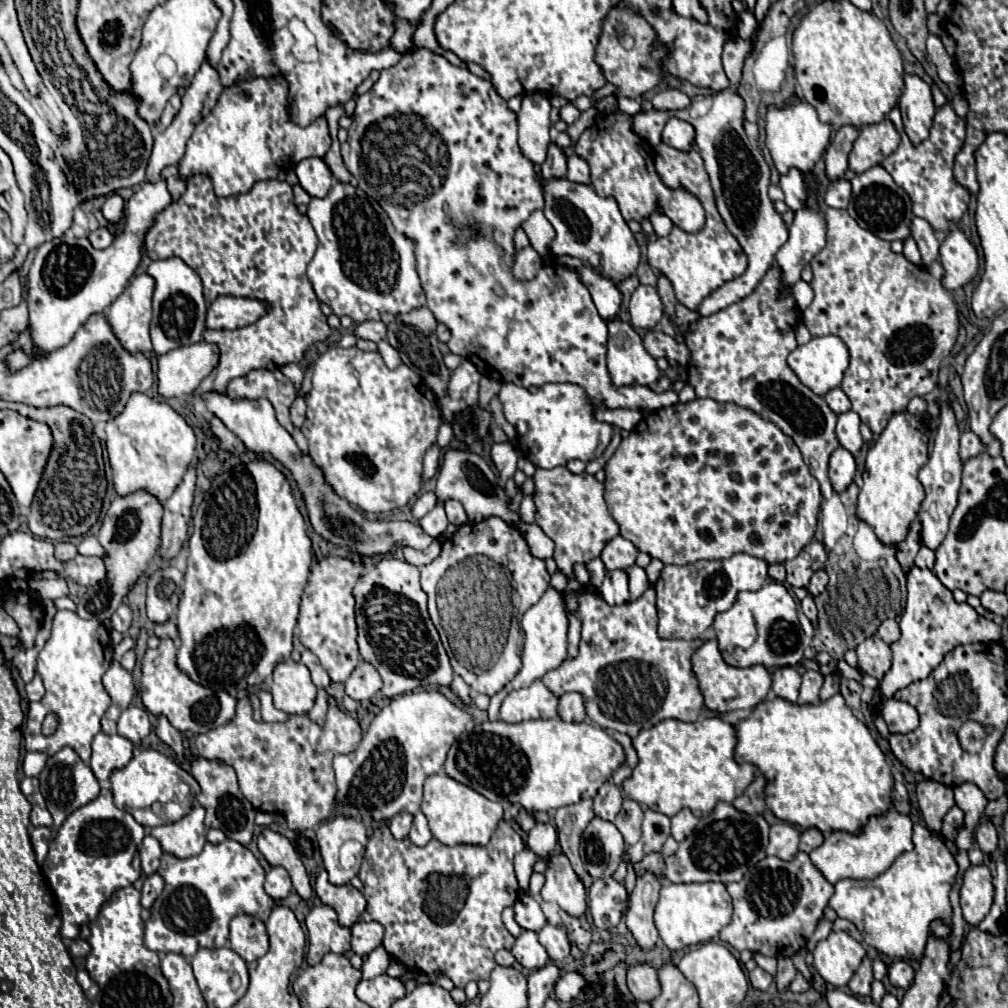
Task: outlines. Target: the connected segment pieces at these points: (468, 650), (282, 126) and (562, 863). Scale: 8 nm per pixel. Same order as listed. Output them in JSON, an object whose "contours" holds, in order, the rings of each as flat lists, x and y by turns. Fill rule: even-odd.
{"contours":[[[489,520,477,524,465,524,459,528,455,538,443,542,441,554,421,568,421,586,425,590,435,592,437,610,441,618,441,626,447,634,451,648,451,666,455,674,459,674,475,692,493,696,507,682,515,678,521,668,521,616,539,602,543,592,549,586,549,572,545,562,531,556,523,536,515,528,509,528,503,520]],[[275,74,269,78,265,76,245,78,245,80,237,80,233,86,223,88,211,114,197,124,193,136,187,142,187,152,179,160,179,178,187,180,191,176,205,174,211,178,217,196,237,196,249,192,251,186,259,180,277,178,281,170,293,168,299,160,307,156,325,156,327,148,331,148,331,134,325,116,313,120,305,128,291,120,289,84,283,74]],[[553,852,547,860,545,886,541,888,541,898,545,902,555,902,561,910,571,916,581,916,587,912,585,888,577,880,567,856,563,852]]]}

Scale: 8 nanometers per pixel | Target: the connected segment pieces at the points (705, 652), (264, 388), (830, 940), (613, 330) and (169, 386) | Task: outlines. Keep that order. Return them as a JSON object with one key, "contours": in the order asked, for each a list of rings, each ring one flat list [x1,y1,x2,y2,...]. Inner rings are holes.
{"contours":[[[707,640,699,652,695,652,693,668,699,680,699,688,705,698,705,706,715,712,729,712,729,710,739,710,739,708,755,708,759,702,765,700,765,696,771,690,771,674,765,666,751,666,751,668,733,668,729,666,721,650,717,646,717,640]],[[251,370,249,374,231,380,227,386,227,394,235,398,267,396,277,412,277,420,281,422,281,426,293,432,289,408,297,398,297,388,287,376,281,374,281,370]],[[831,932,813,950,813,966,833,986,845,986,865,956,865,948,847,932]],[[611,320,609,326,609,346,607,346,607,368,615,386,641,384,651,386,659,380,661,370,653,356,643,348,641,336,631,324,623,320]],[[197,342,183,348,175,348,165,356,159,356,157,378,159,394,173,396,191,396,195,388,211,374,219,362,219,346,211,342]]]}

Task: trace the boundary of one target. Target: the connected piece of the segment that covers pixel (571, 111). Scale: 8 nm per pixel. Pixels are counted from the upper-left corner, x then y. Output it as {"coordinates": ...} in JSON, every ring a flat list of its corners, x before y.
{"coordinates":[[569,102,569,104,565,104,563,108,561,108,561,120,565,120,567,124,573,124,577,118,579,118,579,108,573,104,573,102]]}

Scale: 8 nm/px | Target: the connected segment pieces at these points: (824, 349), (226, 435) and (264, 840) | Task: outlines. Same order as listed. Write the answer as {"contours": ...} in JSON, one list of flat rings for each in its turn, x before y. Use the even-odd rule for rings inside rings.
{"contours":[[[829,334,797,346,787,362,807,388,825,396,841,384,843,372,849,366,849,350,839,336]],[[211,418,211,432,221,440,221,446,225,450,233,450,237,454,243,454,245,452,245,446,241,444,241,440,237,440,237,436,233,432,229,432,221,420,215,420]],[[263,828,261,836,257,840,257,846,271,866,283,866,289,872,289,876,293,880,293,888,297,890,297,894,301,898,307,900,313,890,309,884,305,866,303,866,299,854,295,852,295,848,291,846,291,842,283,834,279,834,271,828]]]}

